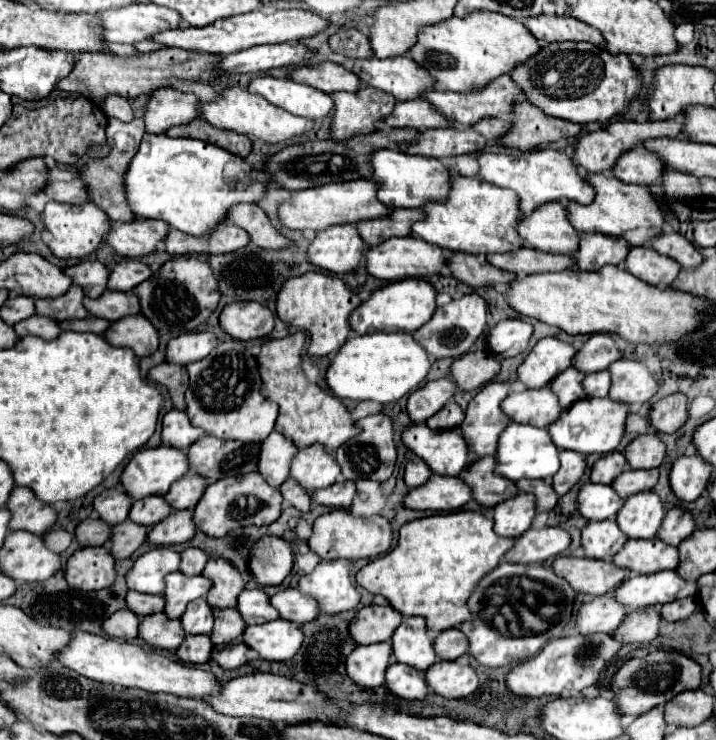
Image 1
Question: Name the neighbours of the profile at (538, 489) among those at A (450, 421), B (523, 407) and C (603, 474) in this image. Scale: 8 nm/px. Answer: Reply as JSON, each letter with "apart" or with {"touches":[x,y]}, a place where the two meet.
{"A":"apart","B":"apart","C":"apart"}

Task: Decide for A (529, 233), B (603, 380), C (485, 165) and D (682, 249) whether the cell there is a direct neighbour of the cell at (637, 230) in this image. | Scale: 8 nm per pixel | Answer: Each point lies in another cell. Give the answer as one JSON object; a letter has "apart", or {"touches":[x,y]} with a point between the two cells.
{"A":{"touches":[568,219]},"B":"apart","C":{"touches":[593,196]},"D":{"touches":[654,237]}}

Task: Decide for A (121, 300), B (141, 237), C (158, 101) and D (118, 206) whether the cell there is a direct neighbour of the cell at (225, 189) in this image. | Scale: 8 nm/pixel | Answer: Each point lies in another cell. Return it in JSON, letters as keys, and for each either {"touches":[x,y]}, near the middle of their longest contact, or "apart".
{"A":"apart","B":{"touches":[154,219]},"C":{"touches":[155,134]},"D":{"touches":[124,173]}}

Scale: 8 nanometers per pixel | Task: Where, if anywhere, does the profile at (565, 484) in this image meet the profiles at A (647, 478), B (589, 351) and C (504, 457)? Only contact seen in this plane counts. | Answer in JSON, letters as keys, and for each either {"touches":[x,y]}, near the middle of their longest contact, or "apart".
{"A":"apart","B":"apart","C":{"touches":[559,465]}}

